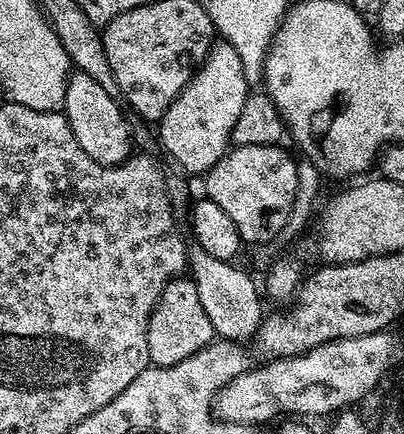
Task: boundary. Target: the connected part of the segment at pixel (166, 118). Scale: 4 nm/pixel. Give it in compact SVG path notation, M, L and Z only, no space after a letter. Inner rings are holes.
M215 42L210 46L210 52L205 60L198 65L191 75L184 90L168 106L168 110L162 115L157 125L158 136L162 139L162 148L183 168L186 172L198 172L205 174L209 168L216 166L220 158L225 156L232 144L234 126L246 105L248 95L248 81L244 75L244 68L240 62L240 56L232 46L225 42Z

